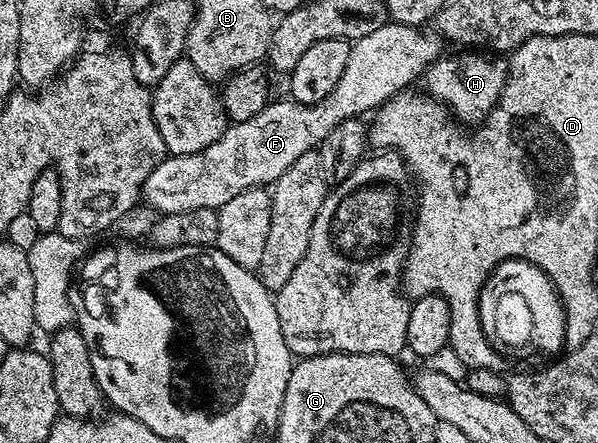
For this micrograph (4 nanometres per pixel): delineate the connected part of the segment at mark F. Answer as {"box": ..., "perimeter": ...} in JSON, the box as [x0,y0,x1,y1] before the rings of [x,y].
{"box":[142,22,441,215],"perimeter":[[[387,22],[380,29],[374,30],[372,34],[366,34],[365,37],[352,44],[350,59],[346,62],[346,70],[342,70],[342,78],[338,78],[338,86],[334,86],[334,90],[330,90],[330,94],[326,94],[326,98],[322,98],[322,102],[299,104],[298,101],[291,98],[273,99],[249,121],[231,123],[222,138],[218,142],[212,143],[206,150],[194,155],[165,157],[165,160],[151,172],[144,183],[142,196],[145,203],[163,215],[206,208],[219,210],[222,205],[242,191],[250,191],[252,188],[263,189],[265,186],[275,184],[277,178],[286,174],[286,170],[290,170],[290,166],[294,166],[294,162],[298,162],[298,158],[302,158],[302,154],[319,149],[326,134],[330,134],[330,130],[334,130],[334,126],[338,126],[338,122],[363,117],[365,115],[363,112],[375,113],[380,105],[387,102],[391,96],[411,89],[415,85],[412,83],[415,80],[417,83],[427,72],[429,66],[435,60],[441,59],[441,37],[431,31],[429,31],[430,33],[424,31],[428,30]]]}

